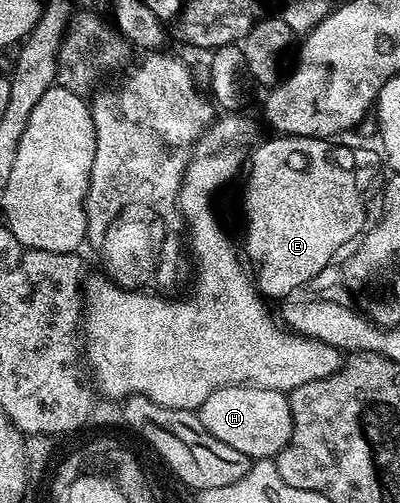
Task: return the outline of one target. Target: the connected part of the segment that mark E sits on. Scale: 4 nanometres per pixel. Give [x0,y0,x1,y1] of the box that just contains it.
[239,135,379,299]

